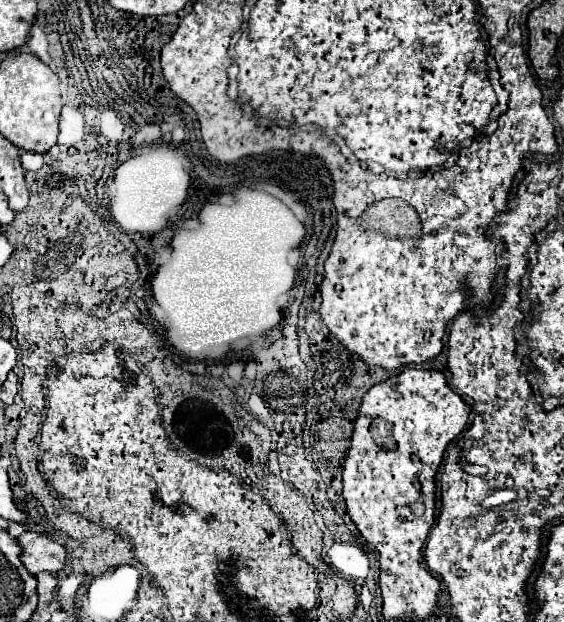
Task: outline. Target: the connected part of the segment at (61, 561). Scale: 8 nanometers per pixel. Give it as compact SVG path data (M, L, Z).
M25 531L17 539L23 547L21 561L25 563L25 567L29 567L29 571L33 575L37 575L41 571L49 571L49 573L57 575L59 571L65 569L67 549L61 543L49 539L41 533L35 533L35 531Z

